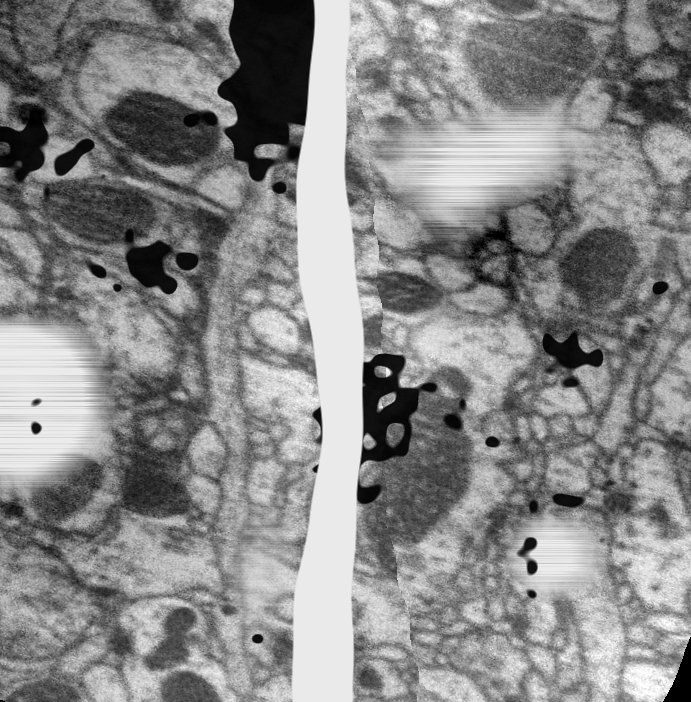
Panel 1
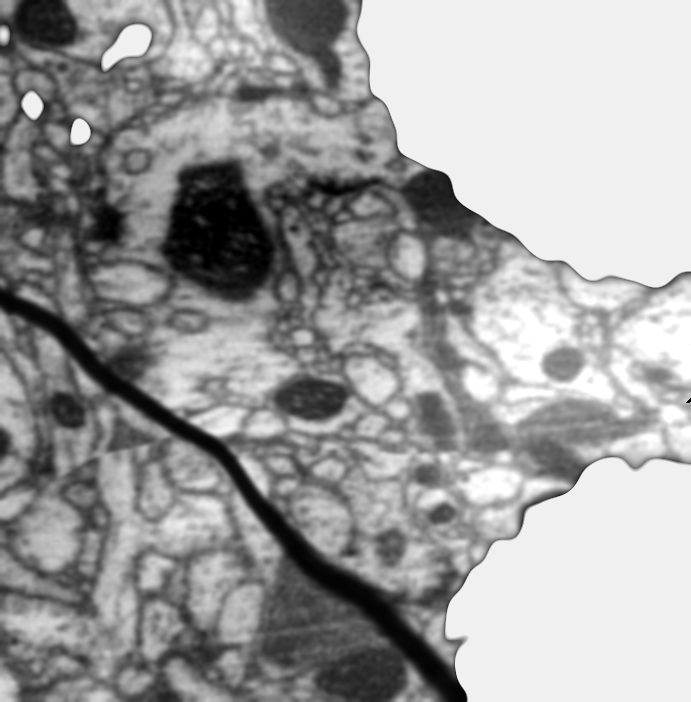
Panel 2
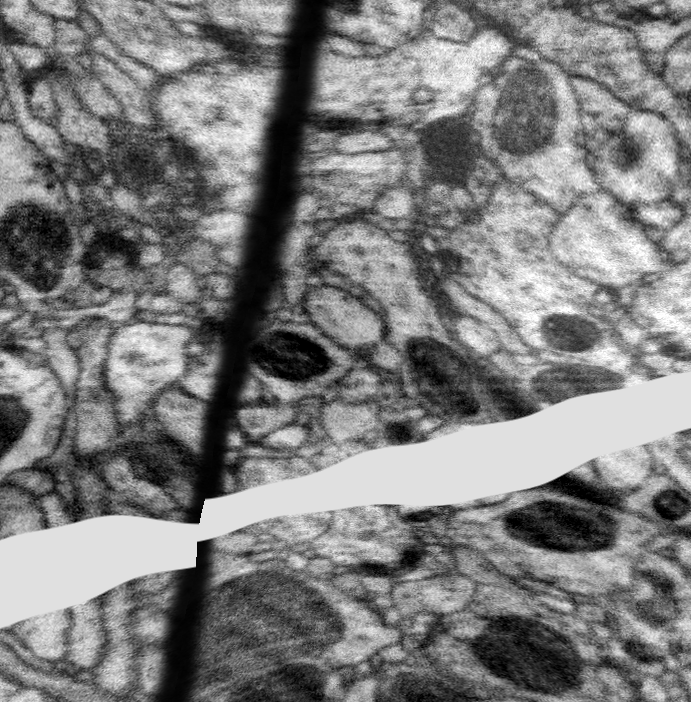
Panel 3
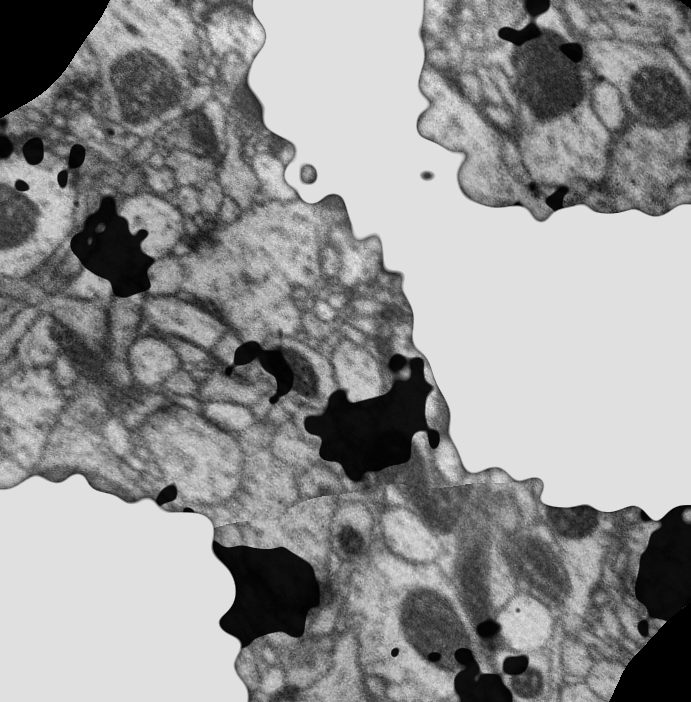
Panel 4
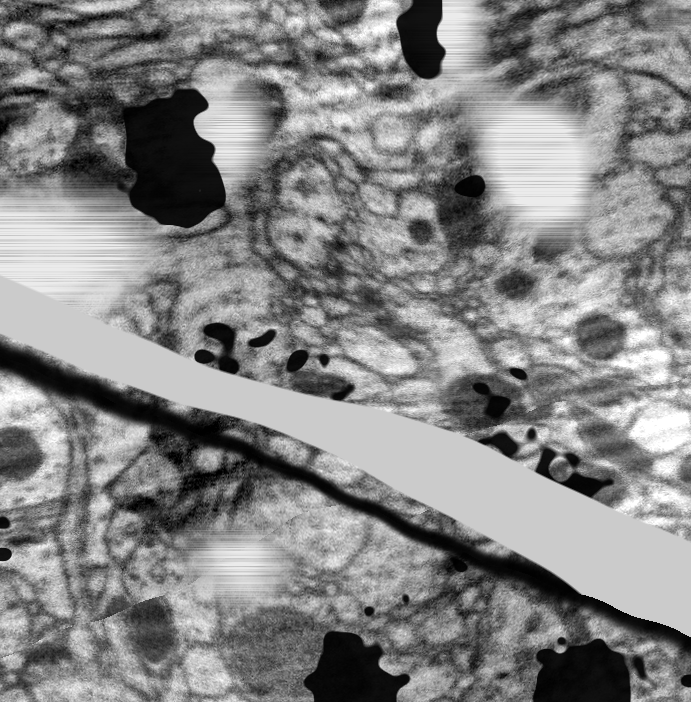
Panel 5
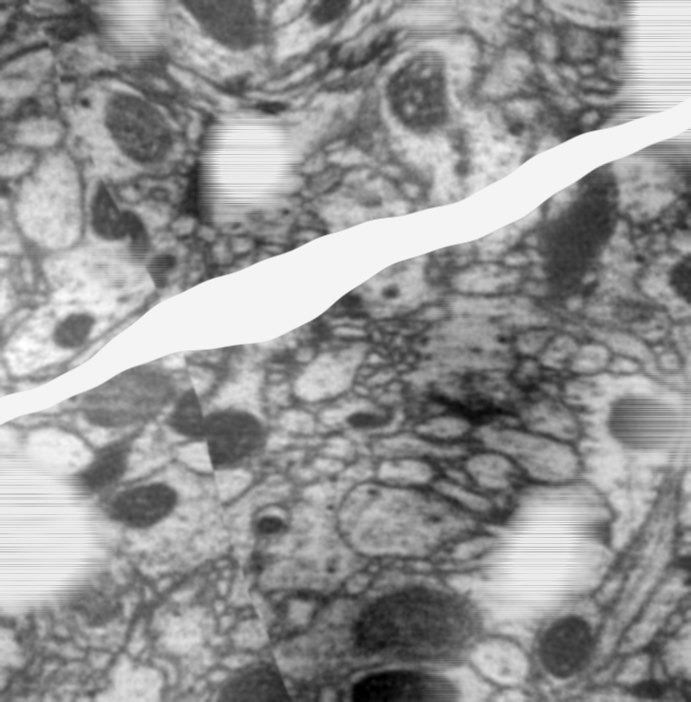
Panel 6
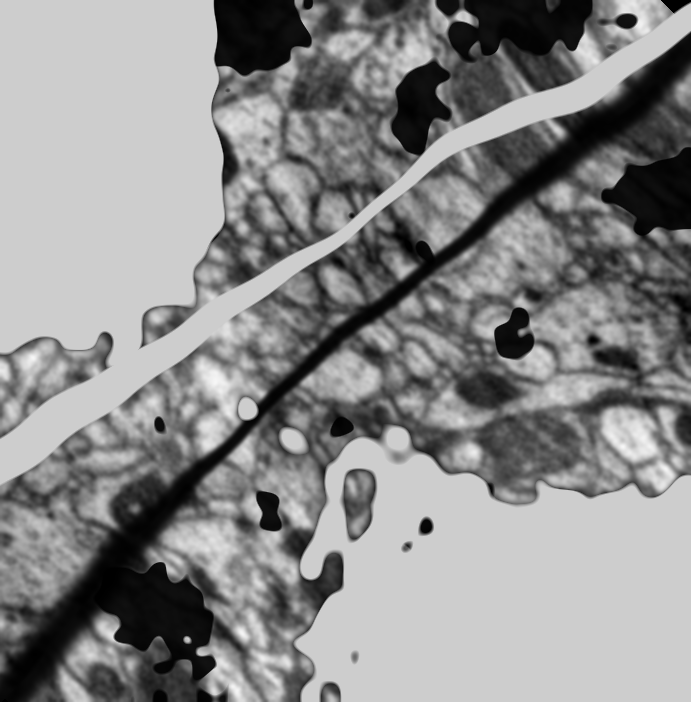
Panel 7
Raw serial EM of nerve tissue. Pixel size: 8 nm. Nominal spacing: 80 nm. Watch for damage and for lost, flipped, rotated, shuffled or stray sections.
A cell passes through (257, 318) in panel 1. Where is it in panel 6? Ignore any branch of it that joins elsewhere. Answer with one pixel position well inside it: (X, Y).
(328, 377)

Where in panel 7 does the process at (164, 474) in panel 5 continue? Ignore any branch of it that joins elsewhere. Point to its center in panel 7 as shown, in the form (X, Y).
(450, 225)

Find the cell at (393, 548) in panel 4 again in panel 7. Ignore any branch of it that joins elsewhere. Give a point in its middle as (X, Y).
(531, 359)

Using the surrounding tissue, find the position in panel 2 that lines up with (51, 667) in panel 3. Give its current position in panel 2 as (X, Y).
(63, 575)

